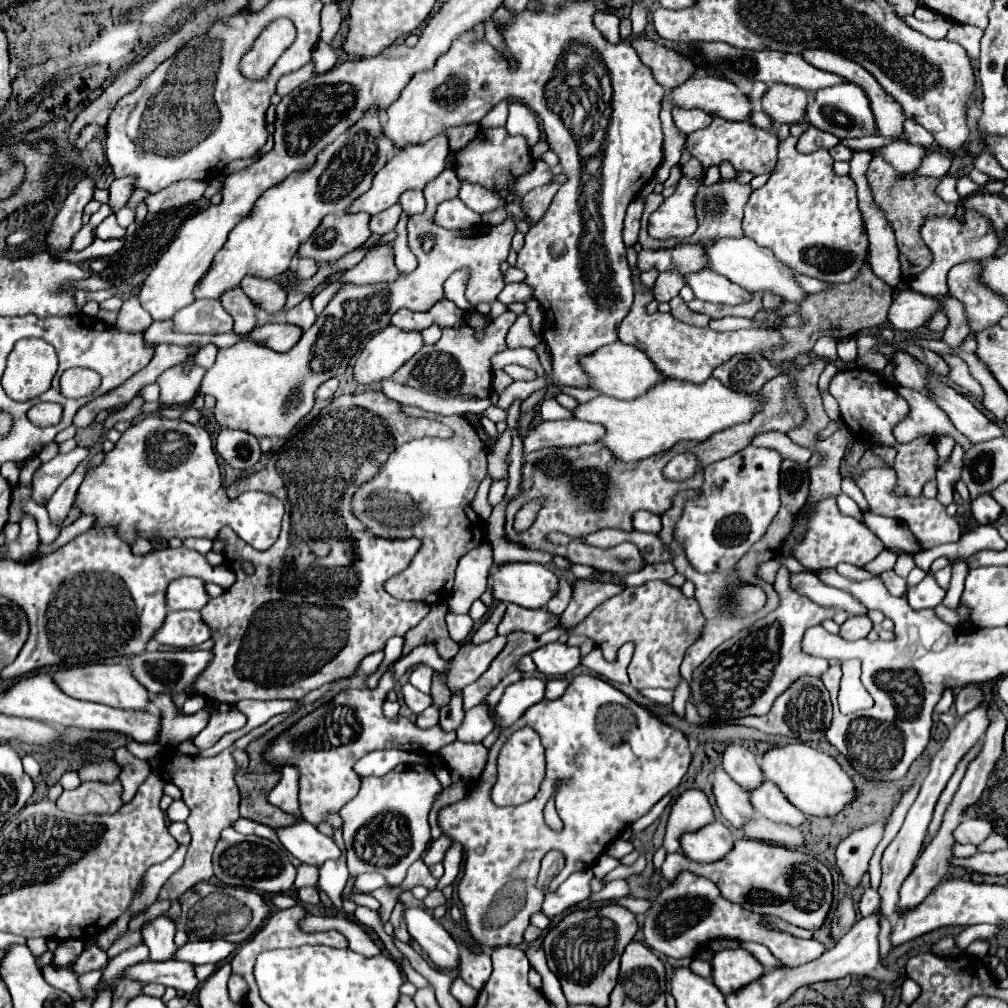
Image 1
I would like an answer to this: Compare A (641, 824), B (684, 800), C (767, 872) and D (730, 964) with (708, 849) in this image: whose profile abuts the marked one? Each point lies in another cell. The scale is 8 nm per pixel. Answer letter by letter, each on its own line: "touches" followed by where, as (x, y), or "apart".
A: apart
B: touches (692, 831)
C: touches (708, 862)
D: apart

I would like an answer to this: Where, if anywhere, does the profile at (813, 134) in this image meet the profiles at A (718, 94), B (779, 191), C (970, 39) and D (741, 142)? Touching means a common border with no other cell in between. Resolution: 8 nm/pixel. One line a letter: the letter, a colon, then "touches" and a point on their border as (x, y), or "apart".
A: apart
B: touches (809, 152)
C: apart
D: apart

